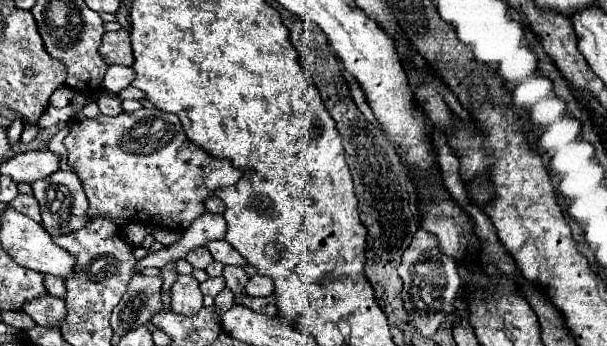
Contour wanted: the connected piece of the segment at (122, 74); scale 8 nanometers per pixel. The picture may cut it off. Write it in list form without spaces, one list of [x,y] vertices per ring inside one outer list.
[[[109,65],[107,73],[103,77],[103,87],[107,91],[119,93],[121,89],[129,87],[133,79],[135,79],[135,73],[133,73],[131,67],[125,67],[125,65]]]

